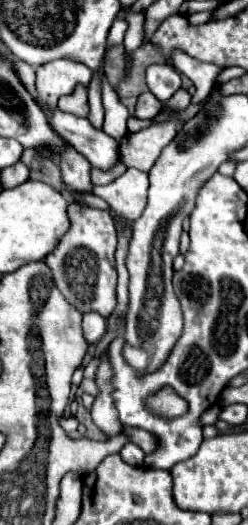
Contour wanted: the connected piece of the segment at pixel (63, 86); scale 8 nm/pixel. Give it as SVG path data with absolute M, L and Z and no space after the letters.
M51 60L47 64L41 64L36 69L37 94L44 114L50 122L51 110L57 106L57 98L63 94L73 92L77 84L89 84L91 80L91 68L77 60Z

